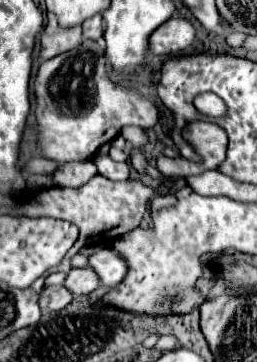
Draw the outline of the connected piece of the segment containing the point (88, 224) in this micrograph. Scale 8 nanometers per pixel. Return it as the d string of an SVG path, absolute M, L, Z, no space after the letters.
M94 176L88 184L80 186L80 188L48 188L38 192L38 202L26 202L24 198L18 198L22 214L30 210L32 218L38 216L52 216L52 218L64 218L68 222L76 222L76 226L80 228L80 236L78 242L74 244L74 248L66 254L64 262L54 268L54 270L70 270L70 258L80 252L84 246L88 244L100 244L104 240L114 242L116 238L120 238L122 234L138 228L144 220L144 214L148 210L148 200L152 196L152 188L144 186L140 180L126 180L126 182L112 182L104 176Z

